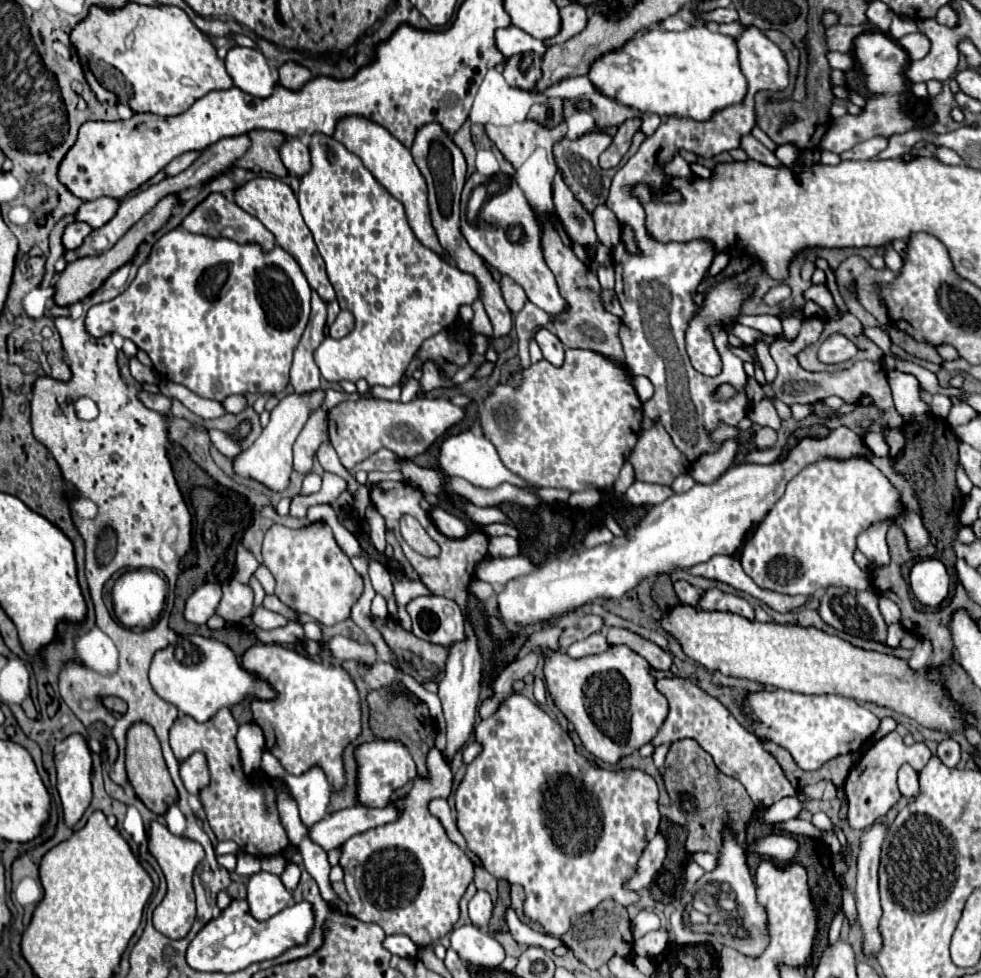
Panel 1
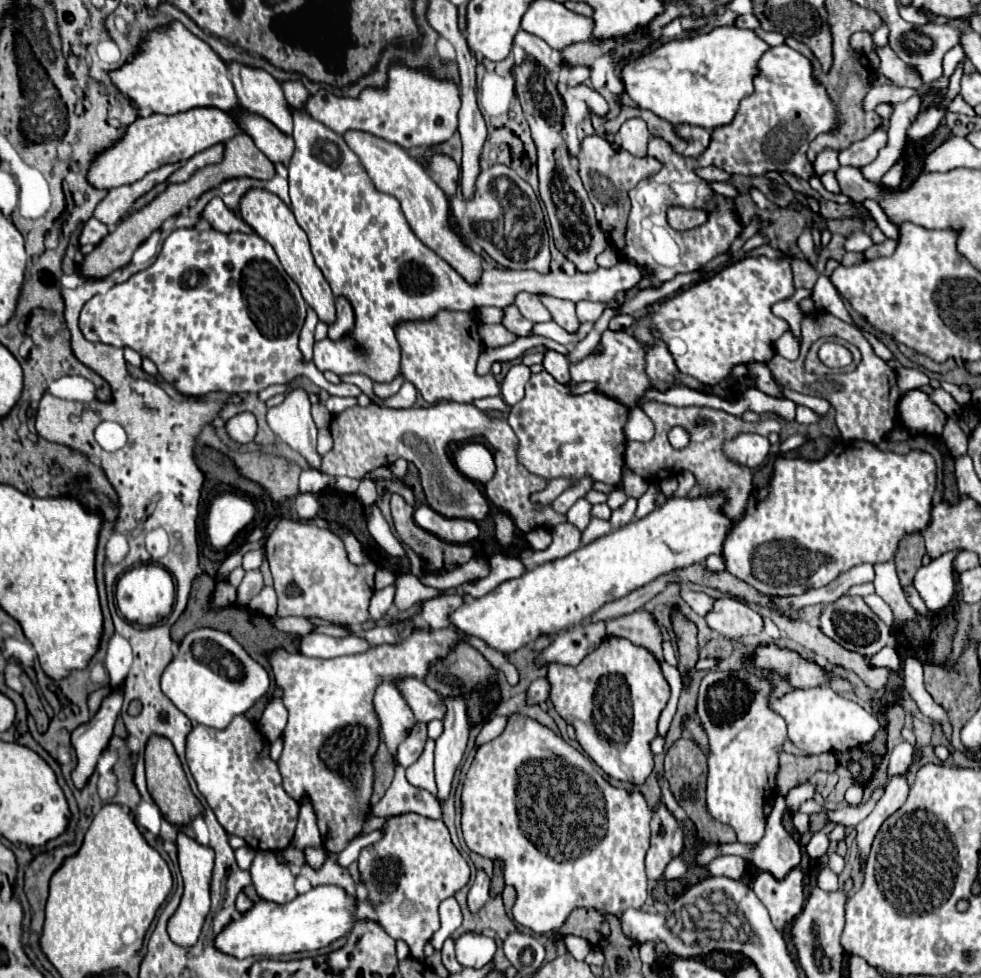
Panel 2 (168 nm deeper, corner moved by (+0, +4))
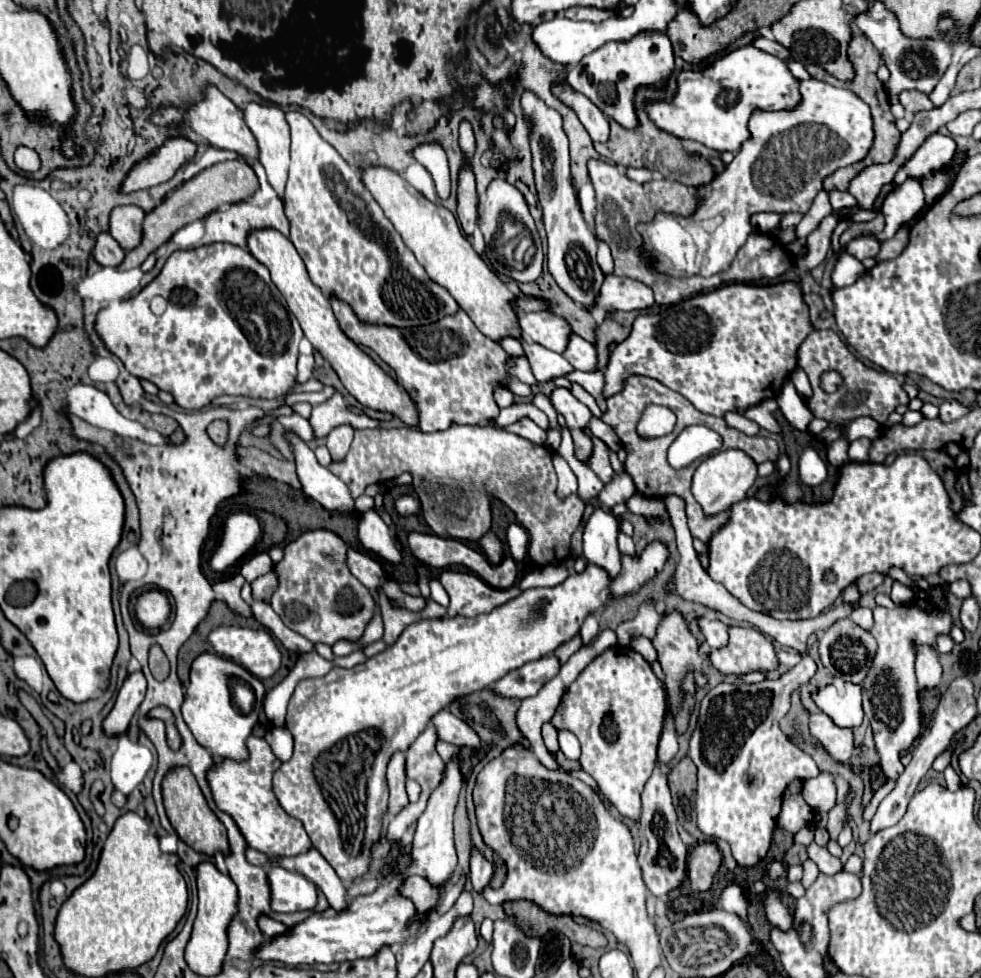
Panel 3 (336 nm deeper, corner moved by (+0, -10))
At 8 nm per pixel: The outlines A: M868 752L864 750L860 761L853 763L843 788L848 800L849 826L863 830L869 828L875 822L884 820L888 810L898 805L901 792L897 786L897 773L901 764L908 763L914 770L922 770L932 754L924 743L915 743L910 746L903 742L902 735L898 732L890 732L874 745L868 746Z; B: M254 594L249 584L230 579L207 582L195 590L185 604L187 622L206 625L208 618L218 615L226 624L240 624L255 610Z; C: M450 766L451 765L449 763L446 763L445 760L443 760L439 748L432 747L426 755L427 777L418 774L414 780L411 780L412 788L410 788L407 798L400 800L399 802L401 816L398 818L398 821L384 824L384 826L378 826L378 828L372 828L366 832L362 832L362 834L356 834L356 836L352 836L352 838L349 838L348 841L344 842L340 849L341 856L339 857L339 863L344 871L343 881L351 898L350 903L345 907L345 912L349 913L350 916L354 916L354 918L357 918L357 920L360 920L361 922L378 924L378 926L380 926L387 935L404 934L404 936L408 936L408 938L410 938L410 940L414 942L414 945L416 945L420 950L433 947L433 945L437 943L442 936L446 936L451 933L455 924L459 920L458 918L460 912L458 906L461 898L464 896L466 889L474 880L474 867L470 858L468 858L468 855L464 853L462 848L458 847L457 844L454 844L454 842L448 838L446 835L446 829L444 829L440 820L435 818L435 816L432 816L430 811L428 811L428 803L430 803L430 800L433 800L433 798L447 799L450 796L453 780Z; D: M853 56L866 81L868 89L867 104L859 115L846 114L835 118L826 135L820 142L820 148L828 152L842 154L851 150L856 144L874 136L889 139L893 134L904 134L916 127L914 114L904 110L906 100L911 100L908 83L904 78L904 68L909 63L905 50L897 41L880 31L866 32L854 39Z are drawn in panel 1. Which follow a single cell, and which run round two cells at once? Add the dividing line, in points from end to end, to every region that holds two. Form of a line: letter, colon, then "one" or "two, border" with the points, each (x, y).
A: one
B: two, border (222, 582), (222, 595), (215, 609), (216, 613)
C: one
D: one

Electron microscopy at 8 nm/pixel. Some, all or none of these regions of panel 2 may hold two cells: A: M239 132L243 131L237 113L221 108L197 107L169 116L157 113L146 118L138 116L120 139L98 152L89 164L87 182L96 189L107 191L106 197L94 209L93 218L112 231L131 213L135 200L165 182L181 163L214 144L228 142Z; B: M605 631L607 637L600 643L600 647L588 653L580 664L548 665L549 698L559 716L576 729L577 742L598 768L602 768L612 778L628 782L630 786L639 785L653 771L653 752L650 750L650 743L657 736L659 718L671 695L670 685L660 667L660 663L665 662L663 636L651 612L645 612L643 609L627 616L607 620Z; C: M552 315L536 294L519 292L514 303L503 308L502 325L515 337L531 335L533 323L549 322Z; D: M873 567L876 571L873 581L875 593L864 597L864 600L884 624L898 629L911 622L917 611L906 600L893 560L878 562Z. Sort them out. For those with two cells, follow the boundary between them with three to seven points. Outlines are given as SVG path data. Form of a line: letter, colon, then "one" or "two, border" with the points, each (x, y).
A: two, border (181, 162), (174, 161), (160, 165), (132, 183), (111, 187), (107, 191)
B: two, border (607, 637), (615, 635), (629, 639), (633, 643), (644, 647), (659, 663)
C: two, border (514, 303), (513, 305), (532, 323)
D: two, border (874, 593), (893, 611), (894, 626)

